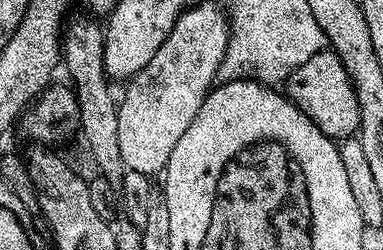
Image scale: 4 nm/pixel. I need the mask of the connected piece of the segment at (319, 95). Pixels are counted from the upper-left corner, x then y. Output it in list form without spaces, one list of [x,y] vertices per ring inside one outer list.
[[[321,50],[302,62],[288,76],[286,95],[306,113],[331,140],[342,141],[355,137],[360,131],[360,107],[352,79],[348,77],[342,58],[331,50]]]

